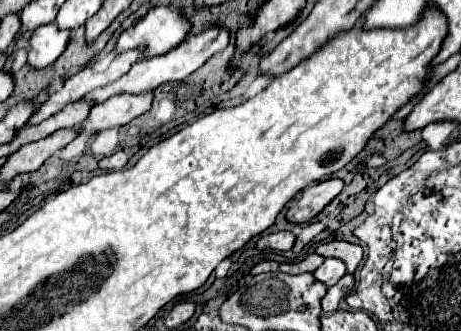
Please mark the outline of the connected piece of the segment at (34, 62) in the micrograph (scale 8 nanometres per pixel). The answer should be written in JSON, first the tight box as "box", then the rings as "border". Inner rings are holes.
{"box":[28,23,68,69],"border":[[[54,23],[36,29],[30,37],[30,51],[28,51],[28,65],[32,69],[44,69],[52,65],[68,45],[68,31],[62,33]]]}

